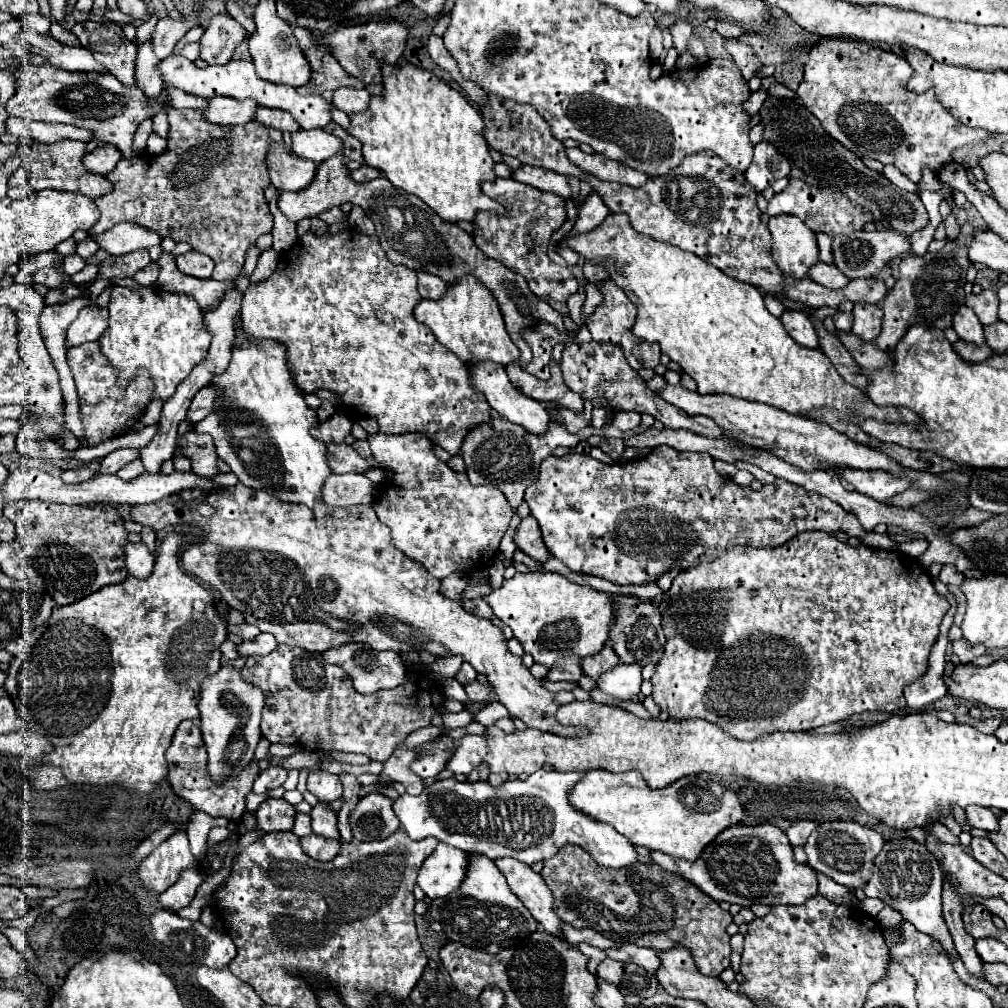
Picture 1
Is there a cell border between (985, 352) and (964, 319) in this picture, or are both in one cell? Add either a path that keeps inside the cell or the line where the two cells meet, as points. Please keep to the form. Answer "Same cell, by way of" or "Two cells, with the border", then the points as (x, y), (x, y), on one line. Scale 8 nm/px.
Two cells, with the border (959, 340), (967, 341), (968, 343), (973, 343), (974, 345), (979, 346), (986, 344)

